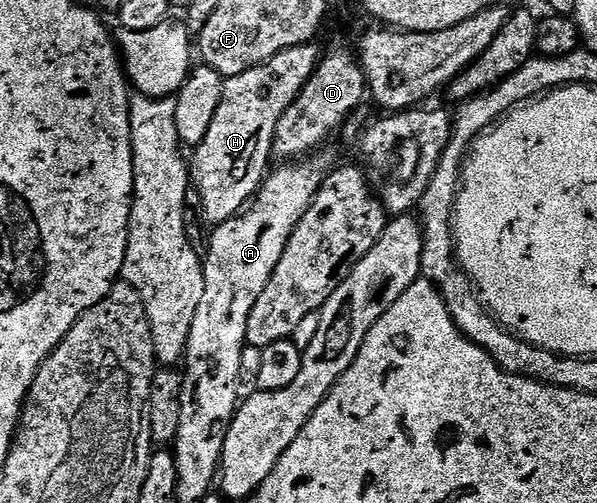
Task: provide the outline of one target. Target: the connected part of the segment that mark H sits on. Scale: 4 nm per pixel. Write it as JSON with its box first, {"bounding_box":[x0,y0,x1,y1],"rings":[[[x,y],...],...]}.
{"bounding_box":[190,42,322,225],"rings":[[[310,42],[286,49],[246,73],[225,79],[222,105],[218,105],[214,125],[210,125],[206,141],[194,148],[196,156],[190,159],[190,179],[212,225],[241,214],[259,192],[270,171],[268,162],[274,159],[272,143],[276,140],[278,121],[282,121],[282,113],[290,109],[321,63],[322,51],[316,46]]]}

